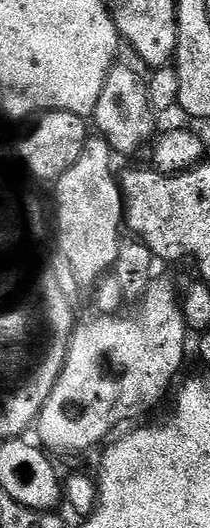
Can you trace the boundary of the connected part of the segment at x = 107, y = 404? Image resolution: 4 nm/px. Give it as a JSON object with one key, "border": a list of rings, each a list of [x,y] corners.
{"border":[[[157,285],[142,298],[135,313],[98,313],[87,321],[79,320],[75,324],[66,347],[66,362],[60,371],[60,379],[56,379],[56,387],[52,389],[52,395],[48,395],[36,422],[37,440],[43,449],[57,455],[80,453],[93,445],[101,446],[113,429],[121,430],[125,421],[134,421],[152,412],[165,399],[170,384],[172,389],[174,376],[186,361],[188,326],[179,290],[170,285]]]}

